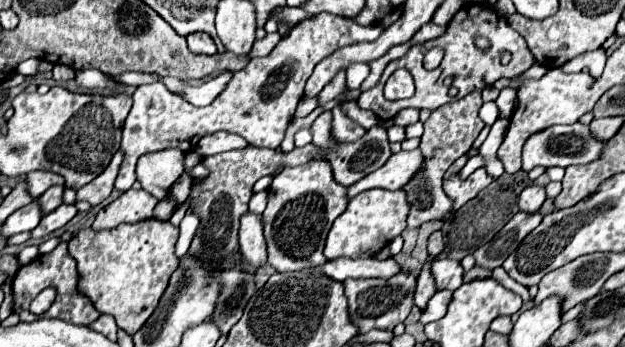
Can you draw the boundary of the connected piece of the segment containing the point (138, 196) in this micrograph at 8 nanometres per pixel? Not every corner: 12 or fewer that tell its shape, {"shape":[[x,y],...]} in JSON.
{"shape":[[127,190],[105,206],[93,230],[113,230],[153,216],[157,198]]}

